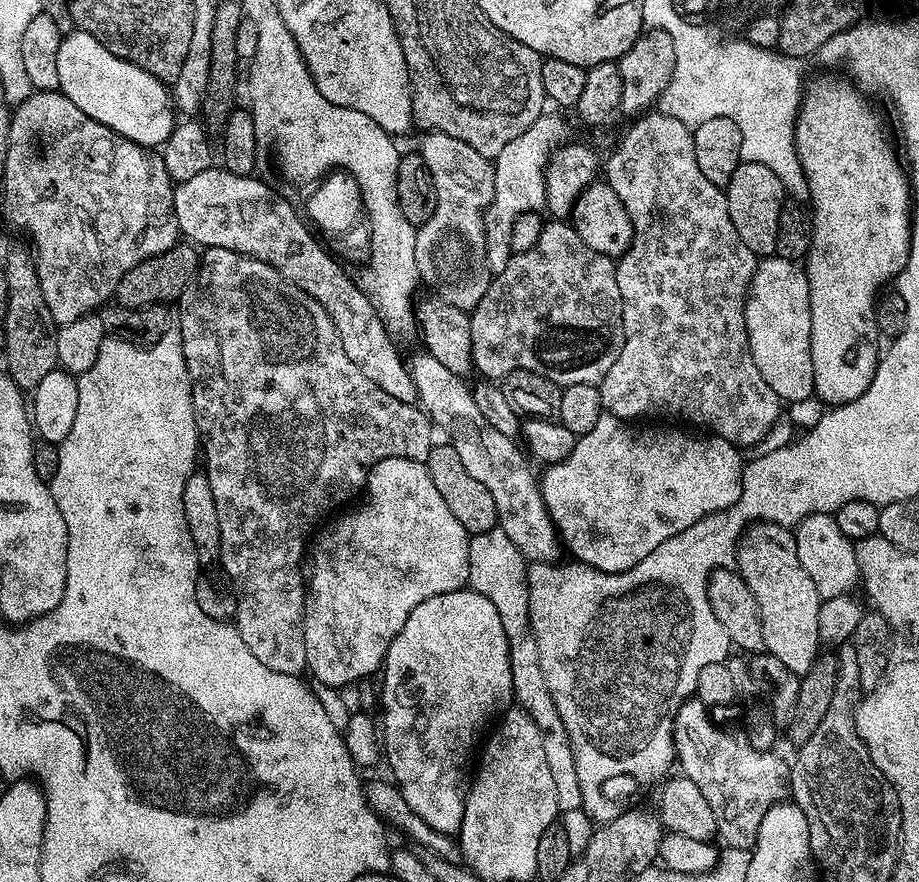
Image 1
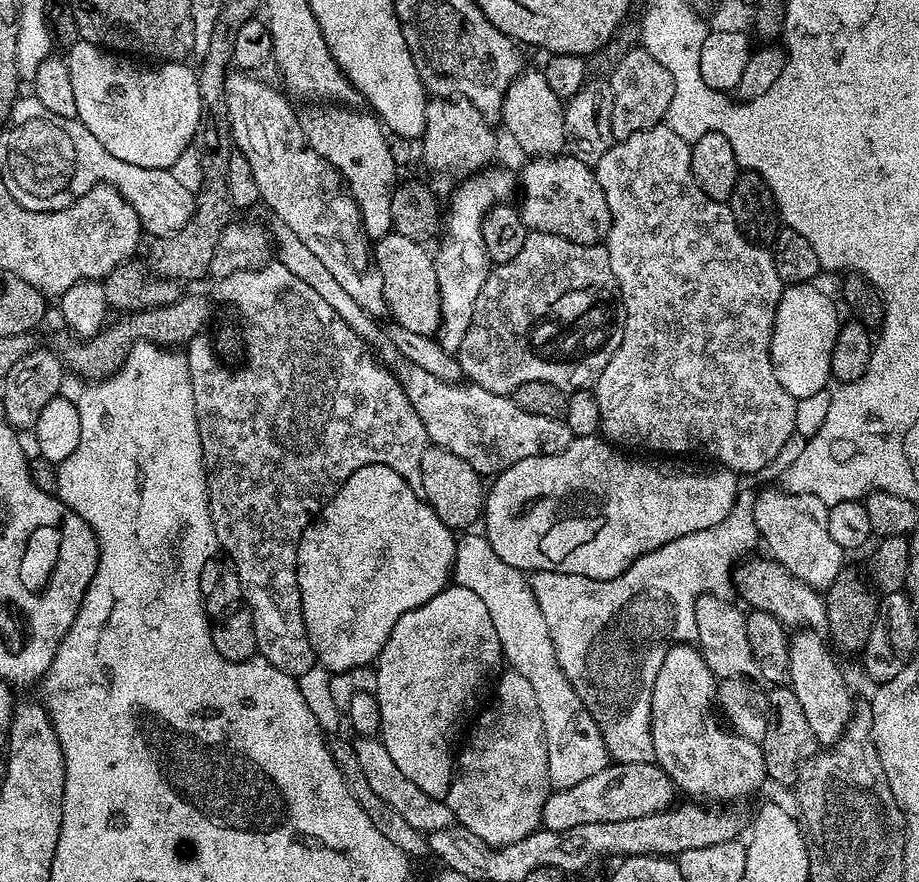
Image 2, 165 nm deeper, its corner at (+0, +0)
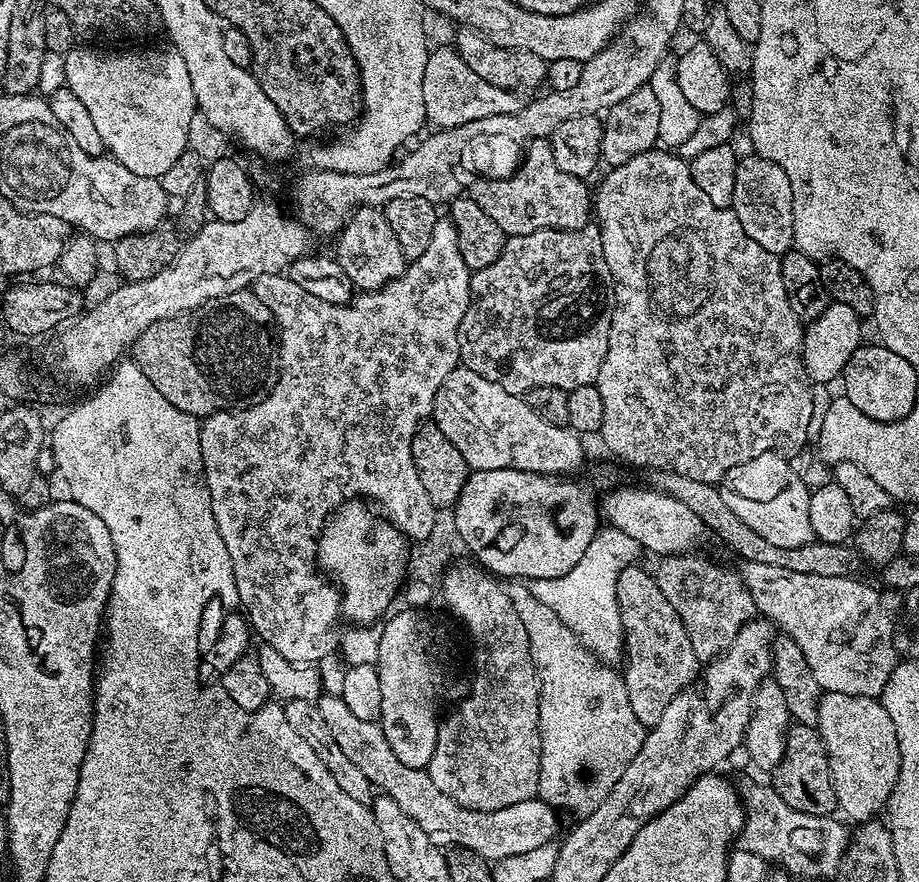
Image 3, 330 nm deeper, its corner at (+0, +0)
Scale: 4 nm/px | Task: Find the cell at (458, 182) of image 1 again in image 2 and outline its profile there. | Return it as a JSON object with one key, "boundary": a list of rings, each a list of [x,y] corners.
{"boundary":[[[429,99],[426,106],[426,126],[422,137],[425,162],[436,172],[477,173],[489,163],[487,160],[496,152],[496,132],[488,124],[491,124],[489,117],[483,116],[468,100]]]}

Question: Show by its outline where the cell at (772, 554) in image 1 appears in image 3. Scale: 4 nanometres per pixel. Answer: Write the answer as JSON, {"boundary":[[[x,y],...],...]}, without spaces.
{"boundary":[[[824,692],[818,706],[816,728],[828,755],[839,811],[844,811],[855,822],[879,817],[892,796],[900,769],[898,734],[883,703],[875,696]]]}

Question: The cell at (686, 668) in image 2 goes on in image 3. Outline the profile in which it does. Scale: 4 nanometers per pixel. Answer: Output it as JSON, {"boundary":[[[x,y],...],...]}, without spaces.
{"boundary":[[[629,566],[622,570],[616,583],[616,603],[624,617],[626,663],[623,665],[622,675],[630,698],[630,710],[634,710],[634,718],[638,718],[638,722],[651,726],[658,722],[658,718],[662,718],[662,710],[670,700],[701,675],[702,661],[694,654],[694,646],[690,646],[690,634],[686,634],[686,626],[682,626],[674,606],[670,606],[670,602],[657,586],[655,575],[649,569],[647,572],[640,567]]]}

